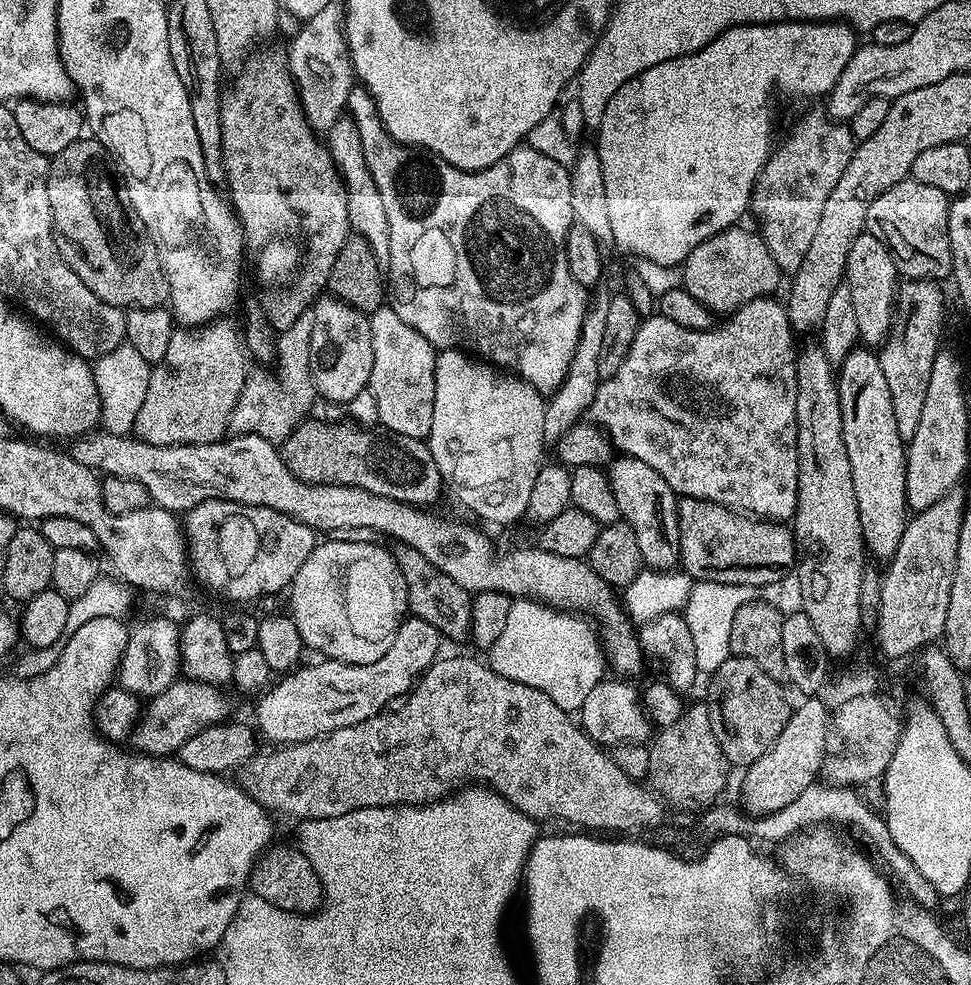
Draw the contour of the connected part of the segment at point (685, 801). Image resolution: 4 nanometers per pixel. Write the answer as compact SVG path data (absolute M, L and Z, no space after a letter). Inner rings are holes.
M689 703L673 725L661 727L651 737L647 750L650 754L647 783L661 801L684 812L700 814L723 797L720 795L728 784L730 765L726 754L722 754L722 746L718 746L718 738L714 738L707 703Z

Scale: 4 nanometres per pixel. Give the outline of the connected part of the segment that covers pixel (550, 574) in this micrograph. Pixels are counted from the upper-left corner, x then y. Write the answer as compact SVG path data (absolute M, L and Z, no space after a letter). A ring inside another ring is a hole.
M103 430L93 431L91 434L79 437L70 444L70 455L74 458L74 462L82 462L82 466L91 468L93 472L97 474L103 474L104 476L117 476L118 478L134 478L138 482L142 482L142 486L146 486L148 491L148 499L157 508L165 508L167 512L173 514L183 514L188 511L188 509L198 506L203 500L229 500L230 502L238 502L239 504L245 504L246 506L262 506L263 508L269 508L270 510L278 510L282 514L287 516L293 516L298 522L302 522L306 526L310 526L313 532L317 534L323 534L323 532L328 532L324 534L341 534L344 531L354 530L355 528L365 527L366 530L370 530L374 534L379 534L380 532L384 536L393 536L394 539L400 540L399 542L403 547L413 548L418 550L418 554L422 554L422 558L426 558L434 566L438 566L438 570L442 570L450 578L454 578L454 582L458 582L458 586L462 586L467 592L477 594L482 591L500 591L502 594L511 598L527 598L530 600L538 600L541 604L549 604L552 608L558 608L561 610L567 610L573 614L589 614L588 612L593 612L594 615L600 619L600 624L598 623L599 631L602 633L602 647L604 649L604 655L606 657L607 663L610 665L611 671L613 673L619 674L624 678L636 678L640 671L644 668L644 660L646 661L646 653L640 645L640 637L634 631L633 625L630 623L629 617L626 615L625 609L621 607L612 595L614 595L613 589L609 584L602 578L598 578L598 574L594 574L591 564L585 562L584 560L575 560L574 558L562 558L558 554L550 554L539 548L538 546L532 546L532 548L516 548L513 552L504 552L501 556L492 556L492 544L483 536L482 533L478 532L474 528L470 528L466 524L458 524L450 520L443 520L440 516L427 516L427 511L424 511L421 507L414 504L404 504L401 500L391 500L385 496L378 496L376 494L370 494L366 490L361 488L350 488L344 487L341 484L308 484L305 480L300 480L293 474L293 472L288 469L284 459L280 457L280 449L277 447L273 441L267 440L266 438L258 438L254 434L246 434L245 436L239 434L229 435L223 440L218 440L214 444L171 444L170 446L154 446L153 444L147 444L141 440L133 438L131 435L126 436L115 436L109 432Z

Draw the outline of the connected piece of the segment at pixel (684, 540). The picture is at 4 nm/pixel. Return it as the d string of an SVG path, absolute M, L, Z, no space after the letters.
M689 496L683 497L679 506L679 567L693 581L730 583L763 590L793 571L798 549L791 527L780 522L757 522L721 504Z

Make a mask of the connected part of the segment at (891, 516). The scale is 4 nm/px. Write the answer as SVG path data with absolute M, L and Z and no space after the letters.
M857 346L850 354L846 354L844 360L839 361L838 383L842 406L842 442L846 442L850 474L854 474L854 498L858 498L858 522L862 522L864 547L881 562L887 562L898 550L898 542L902 542L902 534L910 519L906 502L906 442L898 434L898 426L894 422L894 402L886 374L882 374L882 362L871 347Z

